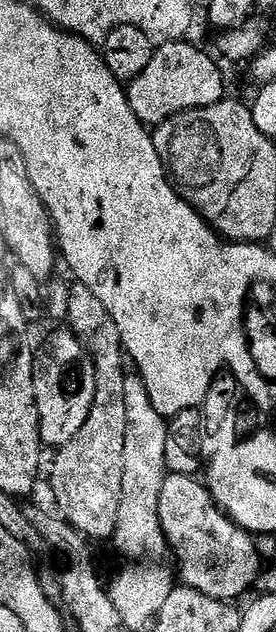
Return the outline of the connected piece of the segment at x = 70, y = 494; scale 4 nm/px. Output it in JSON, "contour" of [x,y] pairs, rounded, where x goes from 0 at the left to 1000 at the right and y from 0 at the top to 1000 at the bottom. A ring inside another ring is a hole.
{"contour":[[[268,445],[250,462],[243,481],[243,514],[279,530],[308,554],[337,565],[344,576],[344,633],[301,677],[236,706],[203,714],[207,726],[192,731],[192,752],[178,763],[192,767],[192,788],[207,793],[217,818],[272,834],[312,853],[395,851],[428,843],[431,804],[446,782],[446,715],[449,696],[460,690],[460,647],[449,633],[449,608],[460,597],[460,566],[446,559],[431,519],[417,519],[417,506],[402,506],[402,494],[373,487],[359,468],[330,462],[297,446]]]}

